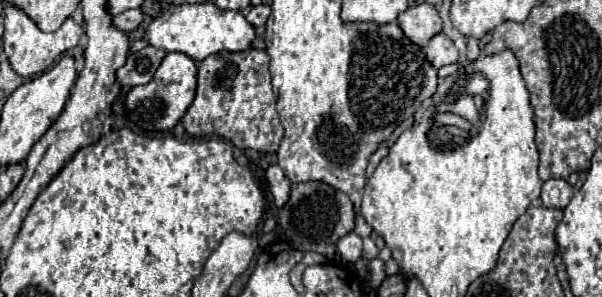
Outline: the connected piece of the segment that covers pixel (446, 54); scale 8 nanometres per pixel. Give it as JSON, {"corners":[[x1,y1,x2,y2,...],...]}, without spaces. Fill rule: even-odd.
{"corners":[[438,33,436,37,432,37,432,41,428,43,428,47,424,49,426,59,440,69,442,65,450,65,458,61,458,49,454,47,452,39,448,39,444,33]]}

